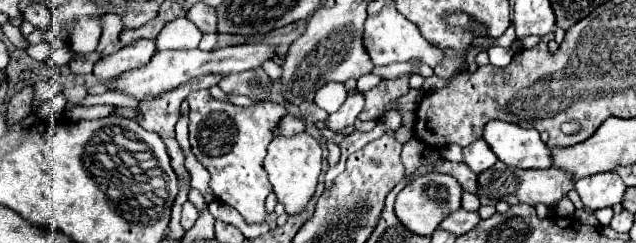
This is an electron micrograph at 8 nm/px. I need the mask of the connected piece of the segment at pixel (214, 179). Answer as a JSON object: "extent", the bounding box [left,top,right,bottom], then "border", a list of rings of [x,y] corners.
{"extent":[187,90,287,224],"border":[[[209,90],[191,92],[187,100],[191,106],[191,150],[211,174],[211,188],[215,192],[215,198],[235,208],[249,224],[265,222],[265,198],[271,192],[271,186],[263,168],[263,158],[269,142],[277,136],[281,118],[287,114],[285,106],[275,102],[257,102],[249,108],[233,106],[229,102],[215,100]]]}

